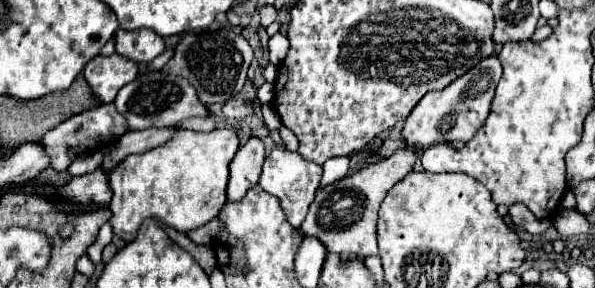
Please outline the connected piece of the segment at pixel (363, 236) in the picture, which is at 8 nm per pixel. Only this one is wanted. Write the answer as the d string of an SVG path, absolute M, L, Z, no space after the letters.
M404 146L386 160L368 164L334 184L318 188L316 198L310 204L310 210L300 226L304 236L318 238L328 252L336 252L344 258L366 258L378 254L378 246L376 246L378 208L384 196L388 194L388 190L396 182L400 182L408 172L412 172L414 160L416 160L416 150Z

